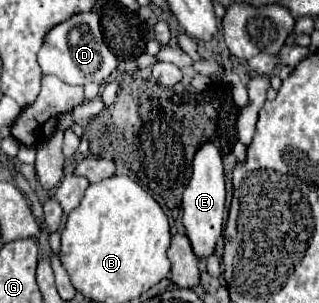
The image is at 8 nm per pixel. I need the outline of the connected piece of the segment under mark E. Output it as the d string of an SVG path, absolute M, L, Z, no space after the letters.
M213 139L199 145L193 159L193 175L183 191L183 227L191 241L191 247L197 257L211 255L215 243L223 233L223 215L225 215L225 173L219 147Z

